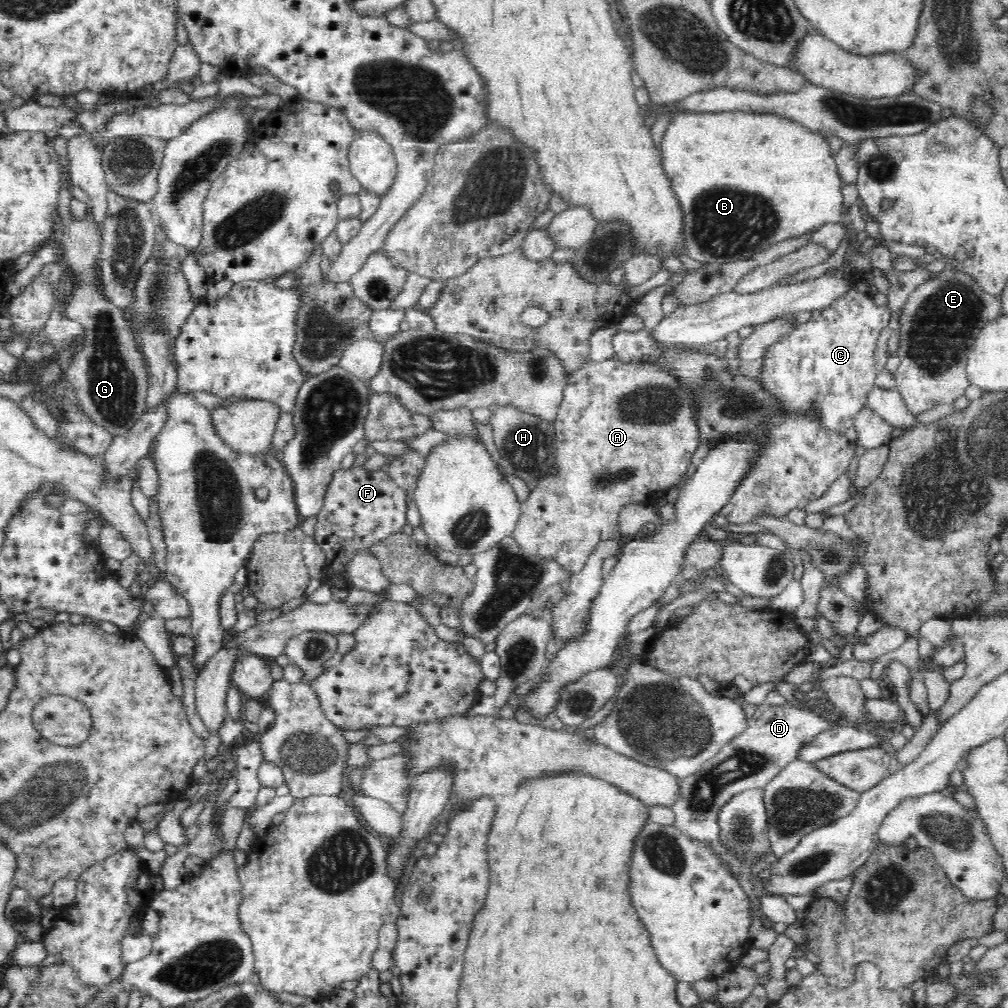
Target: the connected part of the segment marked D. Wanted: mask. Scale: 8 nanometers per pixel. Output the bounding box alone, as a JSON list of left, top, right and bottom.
[672,703,846,906]

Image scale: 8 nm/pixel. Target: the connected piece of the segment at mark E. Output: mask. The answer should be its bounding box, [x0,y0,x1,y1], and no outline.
[894,269,1001,416]

